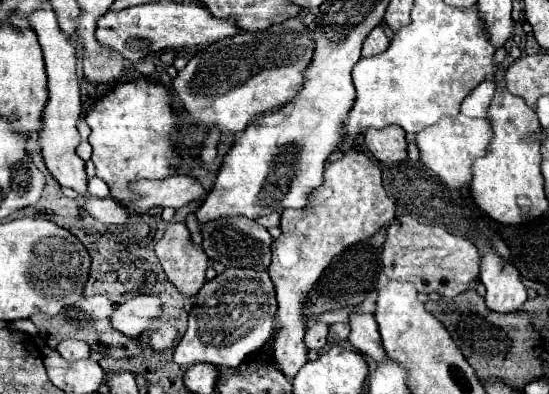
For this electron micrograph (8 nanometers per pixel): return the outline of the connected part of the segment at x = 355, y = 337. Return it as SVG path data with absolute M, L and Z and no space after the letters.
M360 305L352 307L352 315L350 315L350 327L352 333L348 337L348 341L362 353L370 355L374 361L376 359L384 359L384 349L380 343L380 333L374 321L372 313L364 313Z

